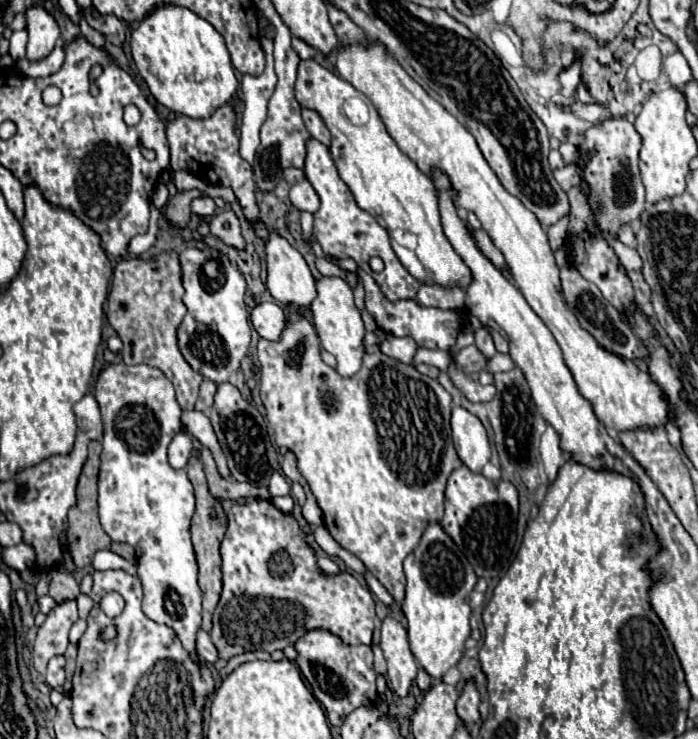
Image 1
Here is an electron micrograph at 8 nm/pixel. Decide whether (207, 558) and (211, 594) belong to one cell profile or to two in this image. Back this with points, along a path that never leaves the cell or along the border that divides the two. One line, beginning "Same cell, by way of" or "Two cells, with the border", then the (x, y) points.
Same cell, by way of (208, 576)

